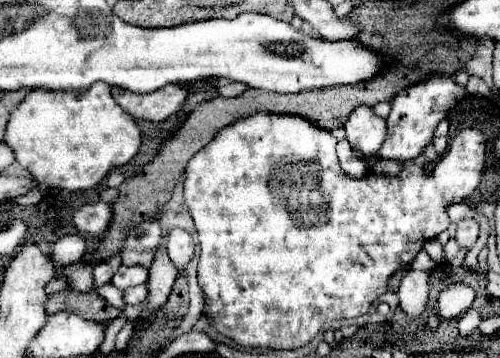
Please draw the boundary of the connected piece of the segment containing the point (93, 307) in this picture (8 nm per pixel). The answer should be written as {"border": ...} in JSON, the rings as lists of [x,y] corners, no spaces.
{"border":[[[62,290],[56,294],[50,294],[46,300],[46,312],[56,314],[60,310],[74,312],[82,318],[88,320],[98,320],[98,322],[110,322],[122,314],[120,308],[110,306],[104,298],[100,298],[96,292],[72,292],[72,290]]]}

